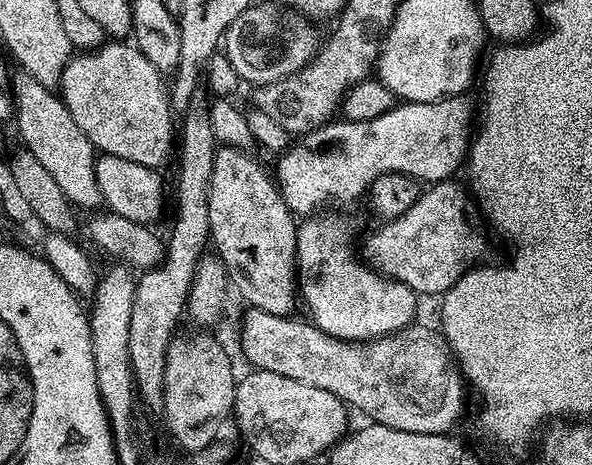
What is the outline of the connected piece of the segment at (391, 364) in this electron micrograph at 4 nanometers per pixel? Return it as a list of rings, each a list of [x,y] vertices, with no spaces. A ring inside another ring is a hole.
[[[247,307],[240,328],[240,346],[250,366],[291,377],[312,388],[331,392],[343,403],[368,416],[370,422],[402,432],[444,434],[453,431],[466,402],[466,381],[458,364],[453,360],[446,339],[437,329],[412,324],[387,337],[372,342],[341,342],[330,337],[313,323],[294,316],[273,316],[262,309]]]

